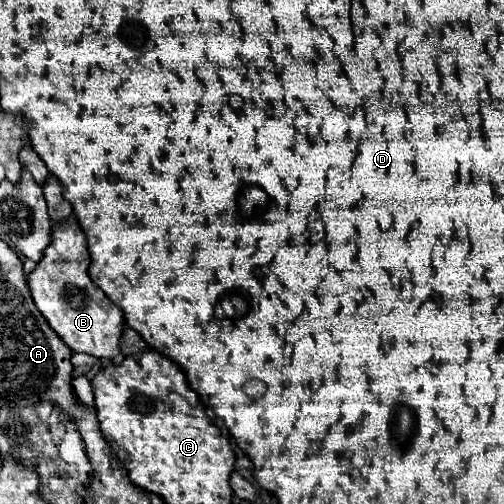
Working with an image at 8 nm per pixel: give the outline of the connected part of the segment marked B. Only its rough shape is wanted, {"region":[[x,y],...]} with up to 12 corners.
{"region":[[77,220],[53,226],[27,276],[33,302],[73,350],[121,352],[123,310],[87,274]]}

